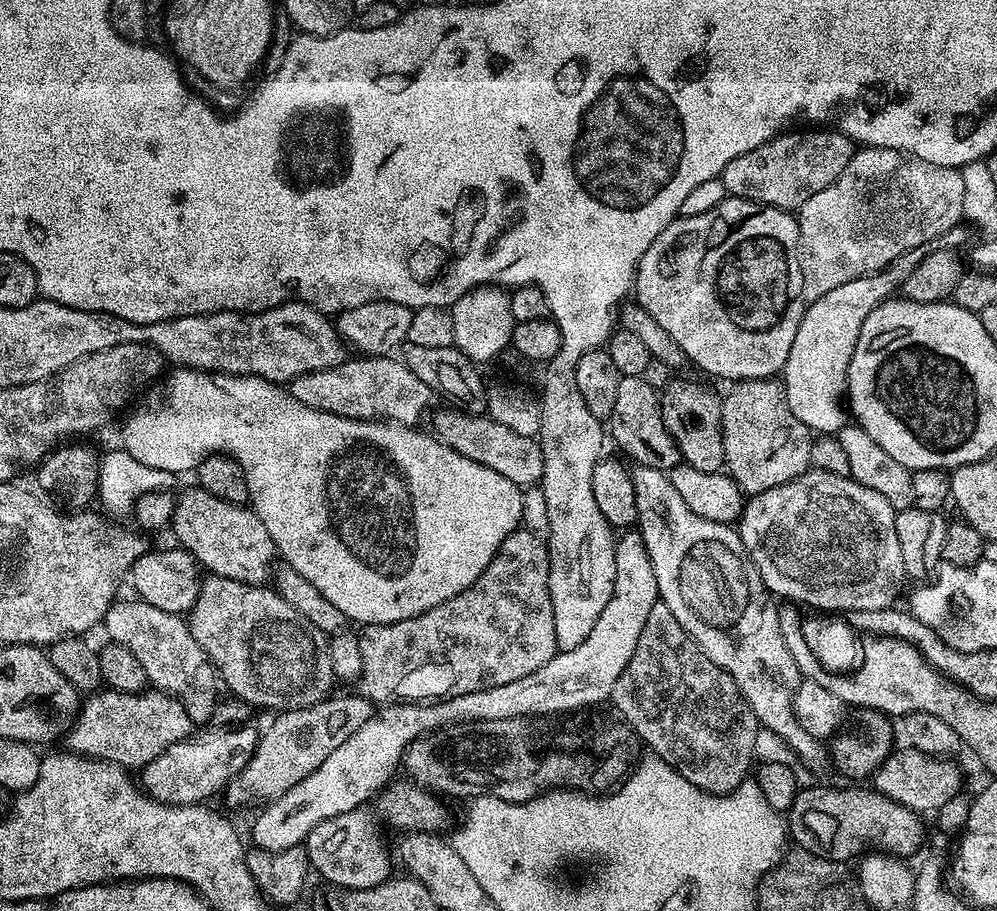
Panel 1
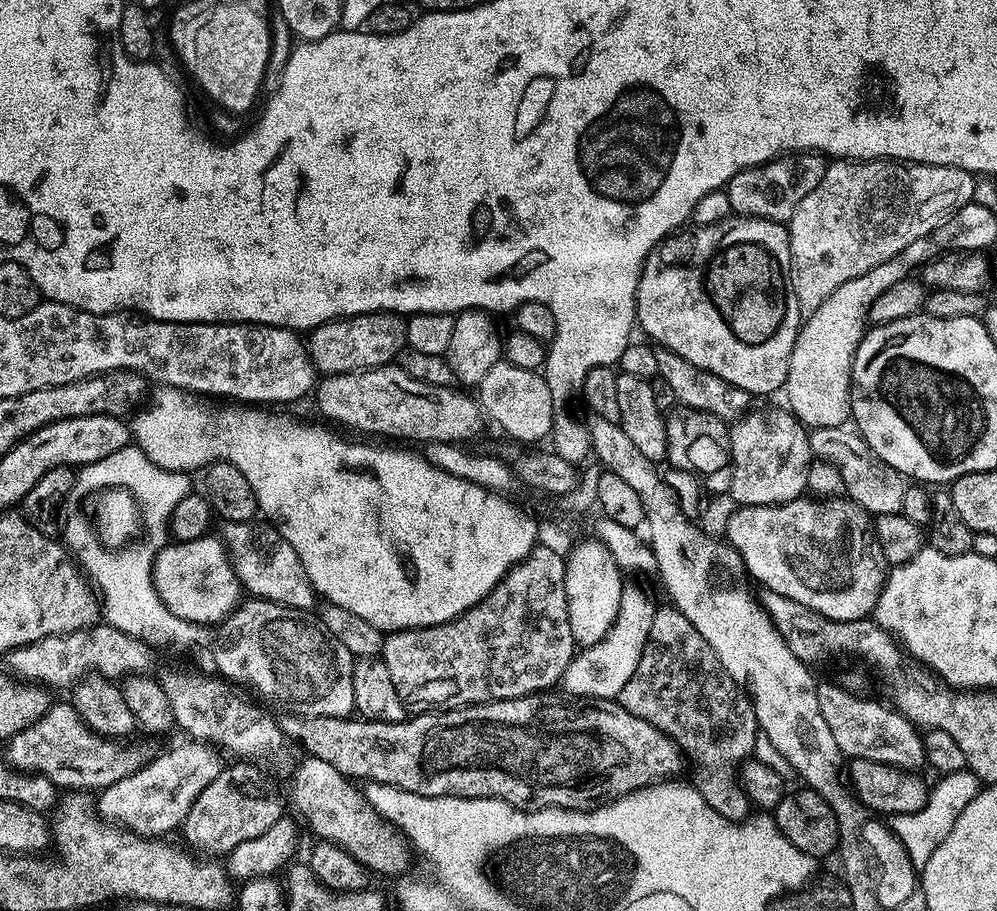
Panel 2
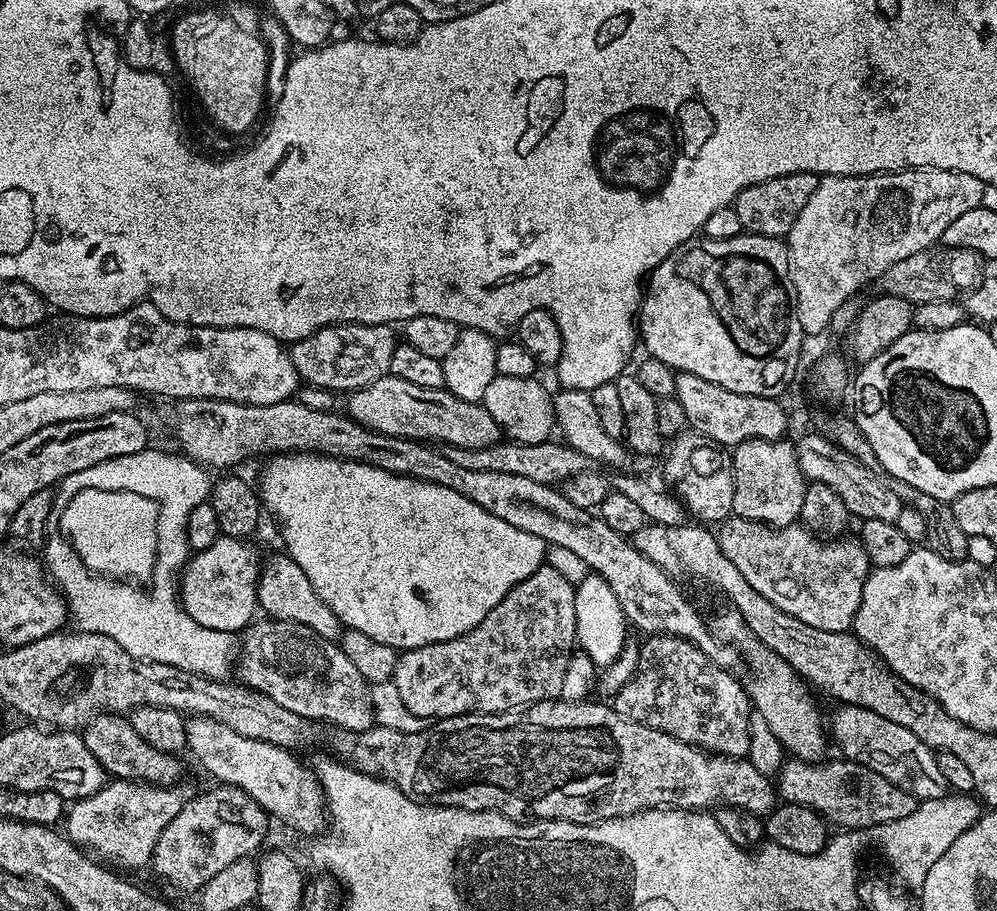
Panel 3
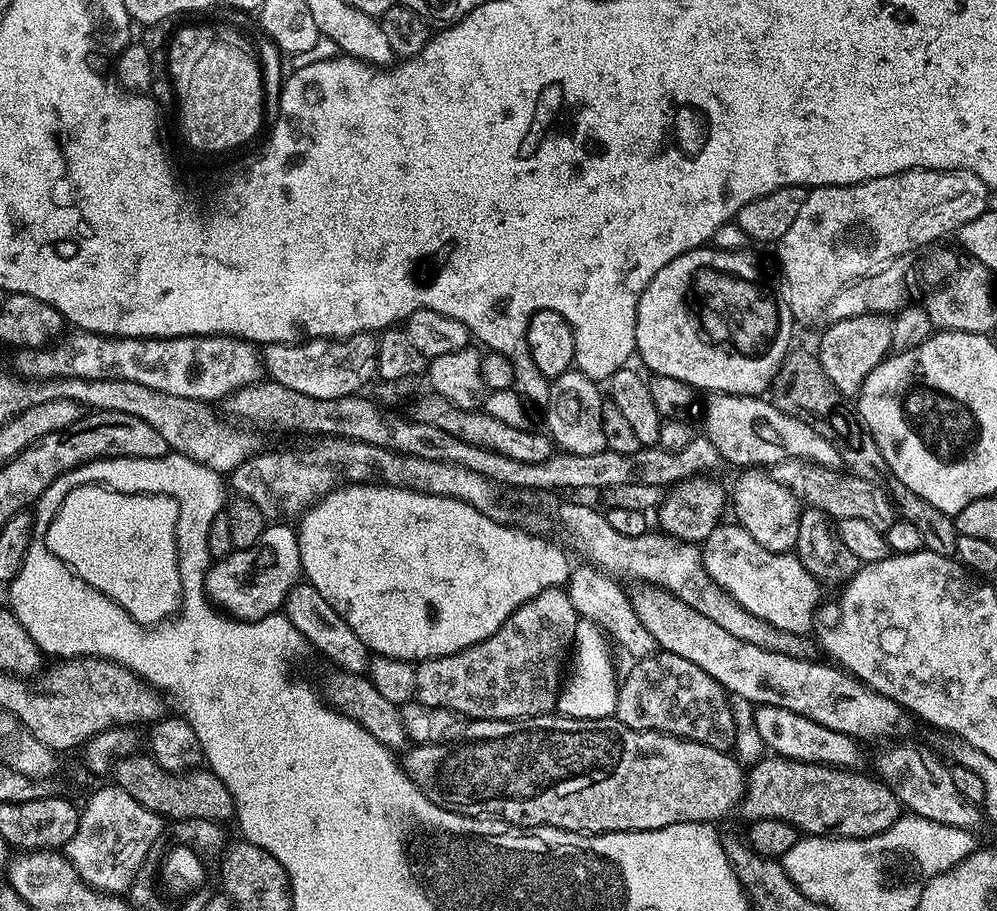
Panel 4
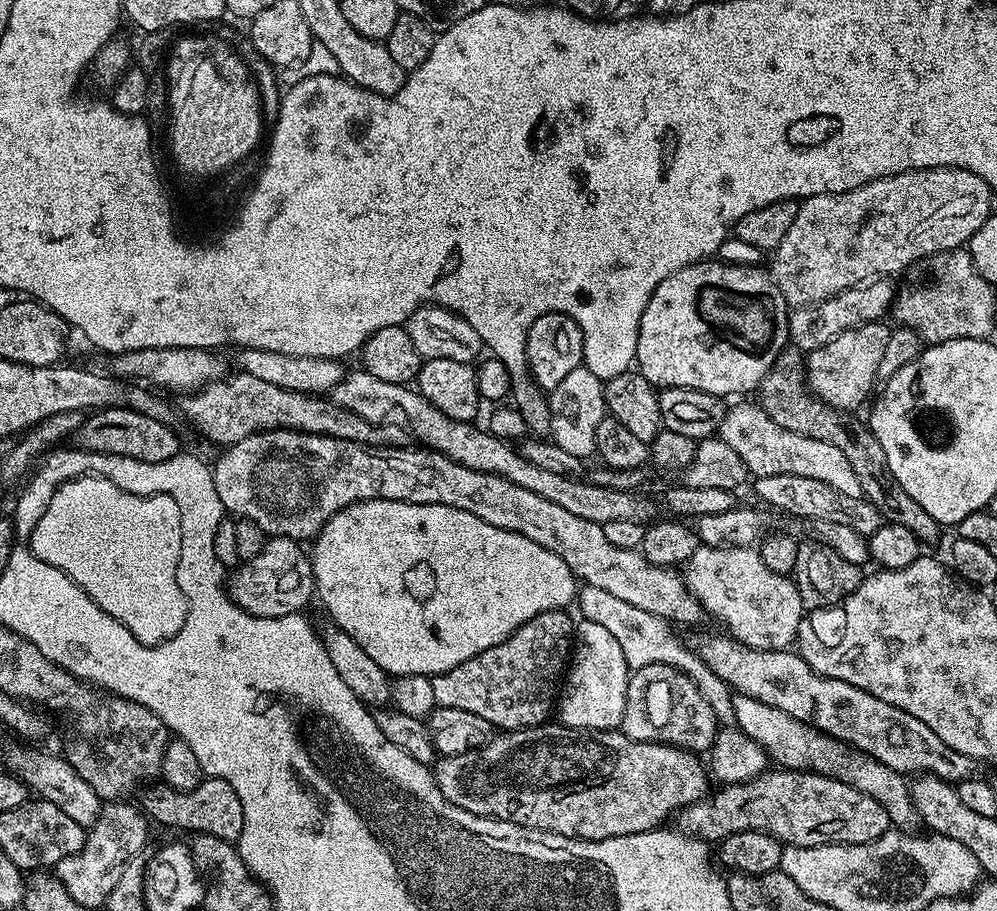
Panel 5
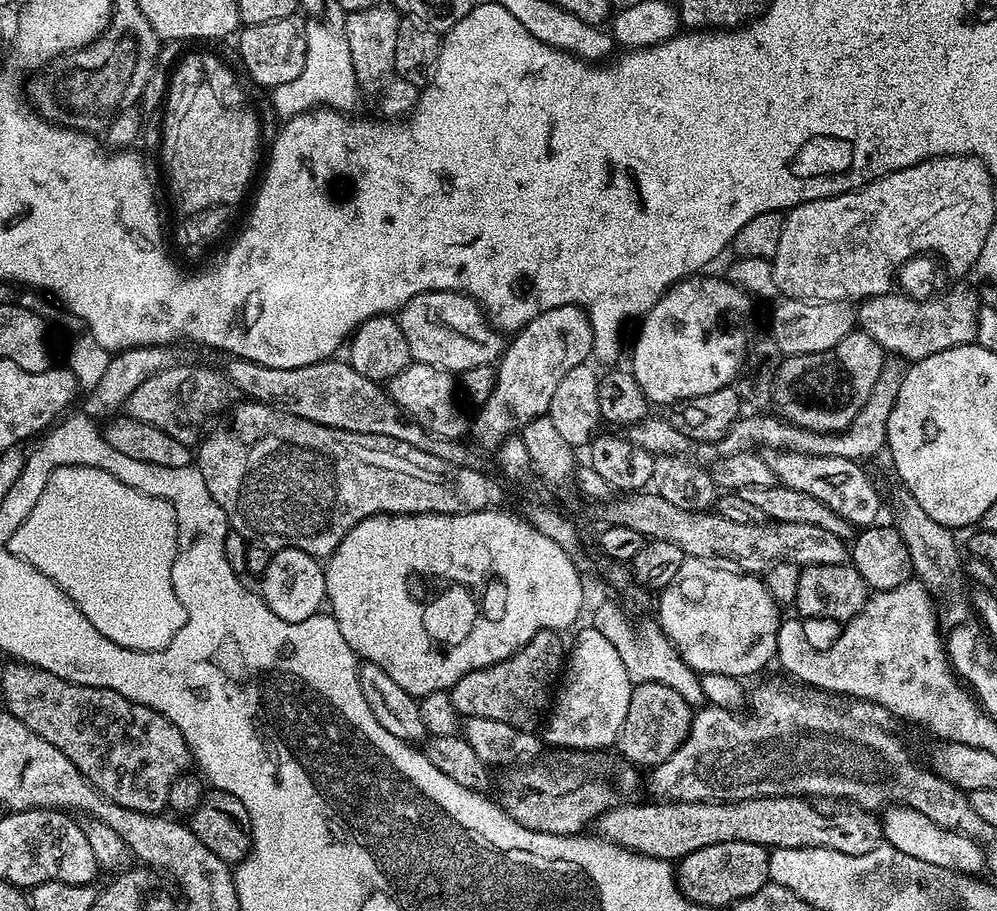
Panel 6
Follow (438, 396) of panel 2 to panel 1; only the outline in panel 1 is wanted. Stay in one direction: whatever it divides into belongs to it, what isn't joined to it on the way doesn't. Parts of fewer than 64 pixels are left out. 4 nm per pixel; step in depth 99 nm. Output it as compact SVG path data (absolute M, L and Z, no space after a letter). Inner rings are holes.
M395 355L367 356L358 360L345 359L337 368L310 372L291 381L290 391L302 406L345 416L351 420L378 420L389 424L417 425L424 412L431 406L432 388Z

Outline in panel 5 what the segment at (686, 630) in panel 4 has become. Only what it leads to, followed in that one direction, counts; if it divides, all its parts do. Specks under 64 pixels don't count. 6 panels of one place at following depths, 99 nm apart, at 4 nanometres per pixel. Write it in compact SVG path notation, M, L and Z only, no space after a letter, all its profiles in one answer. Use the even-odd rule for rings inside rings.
M723 635L706 637L698 646L698 653L702 662L735 693L786 710L786 714L811 728L878 758L878 762L895 772L927 774L949 782L966 780L973 775L974 761L946 746L946 742L942 742L926 722L918 722L914 714L906 714L906 710L898 710L898 706L890 706L890 702L882 702L882 698L874 698L874 694L866 694L866 690L858 690L858 686L850 686L850 682L818 674L795 651L759 652Z

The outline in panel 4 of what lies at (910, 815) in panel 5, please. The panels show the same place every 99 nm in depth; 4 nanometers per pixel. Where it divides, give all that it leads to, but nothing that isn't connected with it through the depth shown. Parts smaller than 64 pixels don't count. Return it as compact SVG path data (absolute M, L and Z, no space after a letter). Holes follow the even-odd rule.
M762 704L755 711L758 731L769 753L811 764L828 764L831 768L855 769L859 765L856 763L860 760L861 745L853 737L838 730L826 730L826 726L802 718L802 714L794 714L794 710L782 710L782 706Z

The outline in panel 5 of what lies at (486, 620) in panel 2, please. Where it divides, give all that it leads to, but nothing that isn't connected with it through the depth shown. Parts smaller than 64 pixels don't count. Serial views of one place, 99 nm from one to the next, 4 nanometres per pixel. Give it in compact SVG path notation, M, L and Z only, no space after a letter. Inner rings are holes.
M564 610L538 614L498 646L431 677L436 705L478 714L496 730L536 728L545 723L557 707L558 689L574 644L574 620L568 614Z

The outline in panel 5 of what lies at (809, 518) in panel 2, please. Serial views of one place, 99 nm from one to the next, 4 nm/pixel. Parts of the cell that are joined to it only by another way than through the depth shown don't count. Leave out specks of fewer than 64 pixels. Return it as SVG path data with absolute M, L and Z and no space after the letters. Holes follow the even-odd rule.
M701 546L694 550L682 575L689 592L705 613L708 612L716 620L725 624L732 639L747 648L756 648L759 652L778 652L793 647L796 631L801 620L805 619L806 609L800 591L796 589L795 579L778 574L762 562L759 551L755 547L747 548L710 548Z

